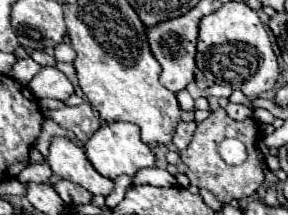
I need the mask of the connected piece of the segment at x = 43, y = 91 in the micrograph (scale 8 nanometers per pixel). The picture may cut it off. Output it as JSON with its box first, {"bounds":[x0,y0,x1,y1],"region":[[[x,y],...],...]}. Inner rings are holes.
{"bounds":[28,67,74,101],"region":[[[42,67],[28,83],[28,87],[36,99],[66,101],[70,95],[74,95],[72,81],[58,67]]]}

